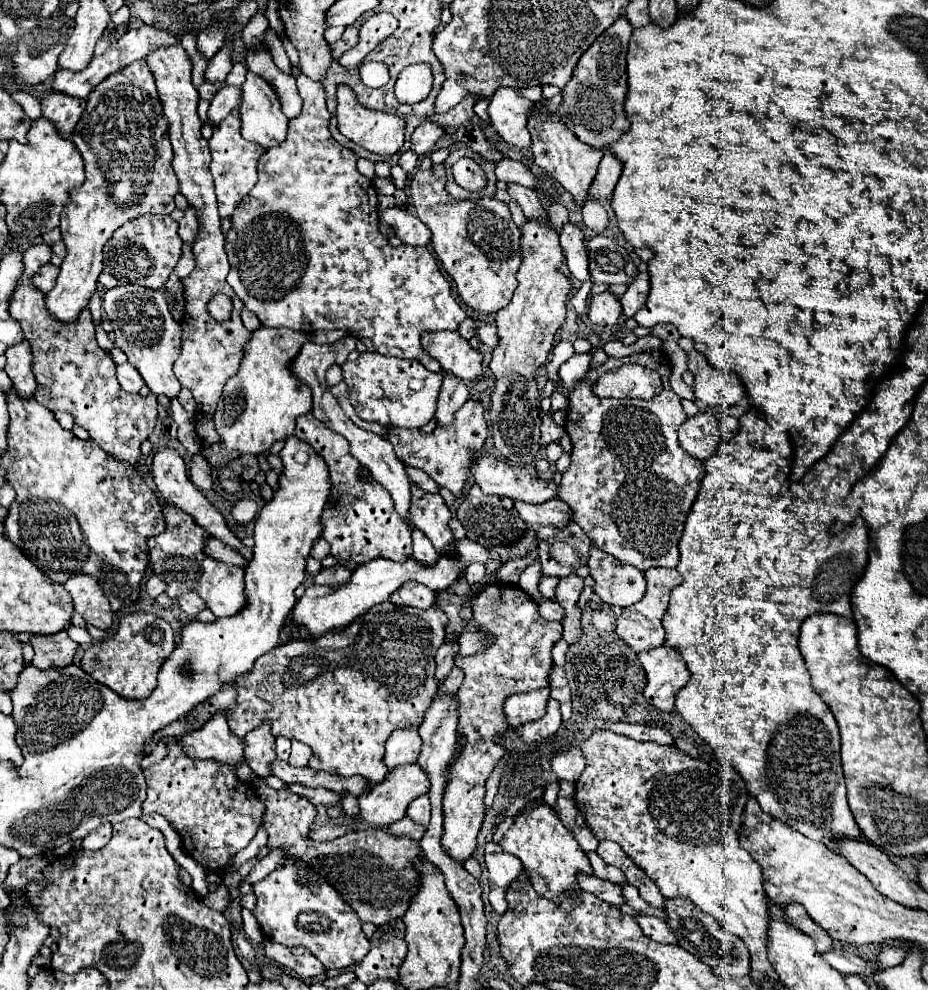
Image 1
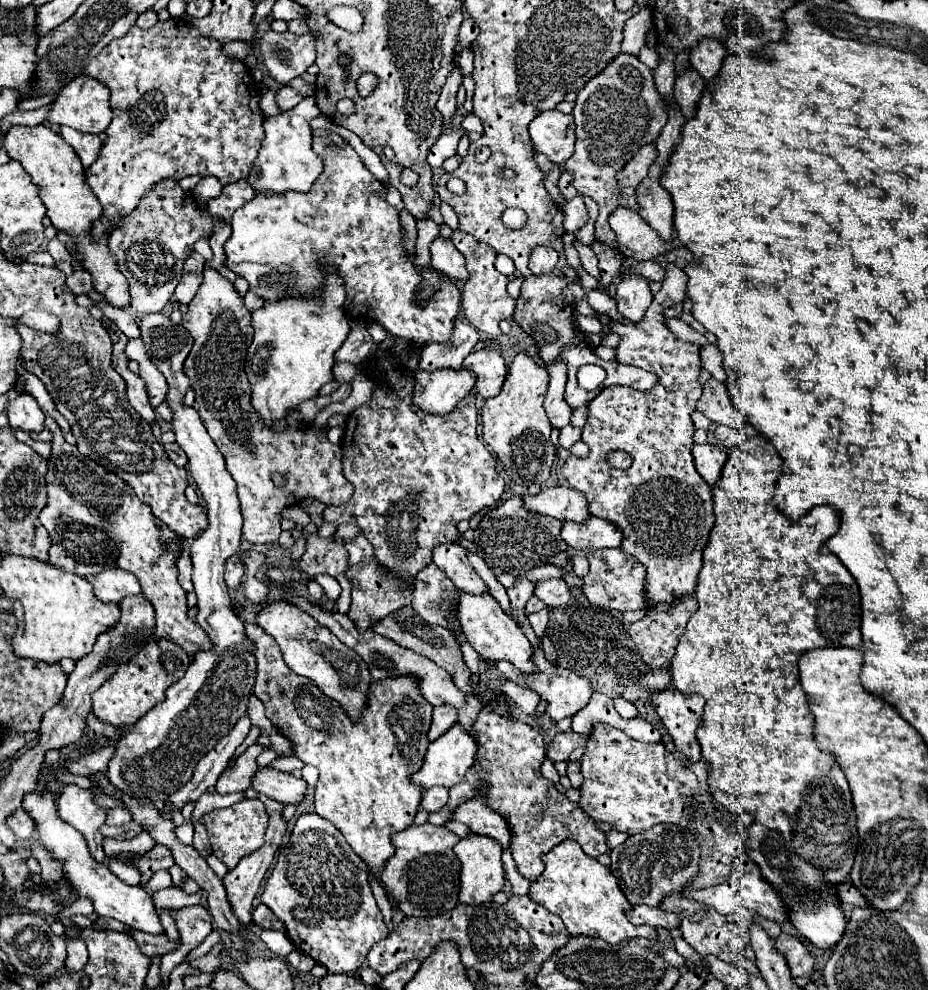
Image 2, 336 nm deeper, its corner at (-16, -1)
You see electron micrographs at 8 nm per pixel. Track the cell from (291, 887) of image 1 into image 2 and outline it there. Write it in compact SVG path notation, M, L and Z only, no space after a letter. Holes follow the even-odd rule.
M316 813L298 817L288 843L280 849L276 865L264 885L262 903L284 923L294 947L324 965L330 973L356 971L366 961L372 945L380 943L390 933L368 885L366 863L352 851L344 835L340 835L340 829Z

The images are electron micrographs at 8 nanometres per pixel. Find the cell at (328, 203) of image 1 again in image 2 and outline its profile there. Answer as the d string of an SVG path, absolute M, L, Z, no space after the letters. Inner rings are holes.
M324 135L324 137L314 137L312 141L312 149L314 153L318 153L322 159L324 159L324 171L322 175L316 179L316 183L312 185L312 191L308 193L300 193L300 191L286 191L286 193L280 193L280 195L256 195L252 201L248 201L244 207L240 207L234 217L232 217L232 235L230 239L226 241L224 245L224 251L226 251L226 265L240 277L244 277L248 283L250 283L250 289L260 295L266 303L270 301L282 301L282 299L288 299L288 297L318 297L322 287L324 287L324 273L326 273L326 267L334 269L342 279L344 279L344 289L346 289L346 303L344 303L344 311L350 315L352 321L358 321L358 323L364 323L364 325L372 325L372 323L378 323L384 331L392 333L394 337L400 337L400 339L406 339L408 341L408 347L410 349L424 349L428 343L444 343L450 339L452 335L452 327L454 327L454 321L456 321L456 315L458 315L458 309L460 309L460 291L458 287L454 285L452 279L448 279L448 275L444 275L442 271L436 271L438 277L442 279L442 285L432 293L432 297L424 303L420 303L418 299L418 293L420 293L420 285L422 285L422 273L416 269L414 265L414 255L410 255L410 251L406 249L404 245L404 233L402 233L402 225L400 225L400 219L398 219L398 211L386 203L384 195L386 195L386 187L364 167L362 159L358 157L358 153L338 135Z

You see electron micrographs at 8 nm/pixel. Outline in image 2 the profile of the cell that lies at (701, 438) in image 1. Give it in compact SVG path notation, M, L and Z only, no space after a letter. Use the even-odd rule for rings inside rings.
M702 443L702 445L694 445L692 447L692 457L696 463L696 471L710 483L714 485L720 477L722 465L726 461L726 451L710 445L710 443Z

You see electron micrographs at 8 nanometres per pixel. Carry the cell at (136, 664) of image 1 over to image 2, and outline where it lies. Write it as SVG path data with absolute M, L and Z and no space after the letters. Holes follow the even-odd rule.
M152 639L136 653L136 657L132 657L126 665L120 665L120 669L92 693L94 715L116 727L134 725L156 703L164 701L164 691L186 673L188 665L190 657L182 647L176 647L170 639Z

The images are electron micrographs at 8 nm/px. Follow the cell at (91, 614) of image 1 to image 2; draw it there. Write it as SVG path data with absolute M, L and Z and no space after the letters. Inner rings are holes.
M108 569L98 575L86 577L94 587L94 595L106 603L120 603L126 595L140 595L140 583L132 573L120 569Z

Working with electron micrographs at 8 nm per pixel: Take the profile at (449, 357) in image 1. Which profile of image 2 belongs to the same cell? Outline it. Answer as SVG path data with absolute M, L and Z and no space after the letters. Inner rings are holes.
M496 349L472 351L464 359L464 367L476 373L476 389L482 397L496 397L506 379L506 363Z

